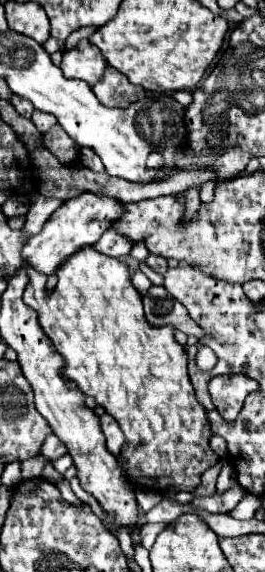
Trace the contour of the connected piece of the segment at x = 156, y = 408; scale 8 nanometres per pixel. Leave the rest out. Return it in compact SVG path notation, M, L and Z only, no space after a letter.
M86 245L58 267L58 283L52 291L46 287L46 275L32 267L26 267L26 271L30 275L30 285L26 285L24 303L36 309L44 333L50 335L56 351L66 359L66 379L72 379L84 395L96 397L98 405L102 405L106 413L118 421L122 433L126 435L122 457L126 459L130 481L152 489L168 489L174 485L176 491L194 491L200 485L202 473L218 461L218 455L208 445L212 431L208 427L204 407L200 407L194 397L194 389L188 379L186 351L174 339L174 327L156 327L146 321L142 295L132 285L128 265L96 251L92 245Z

